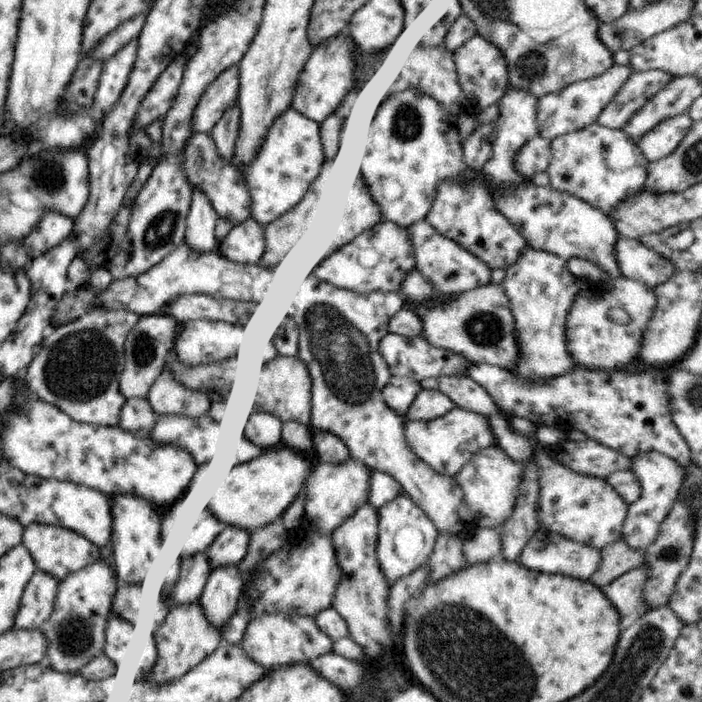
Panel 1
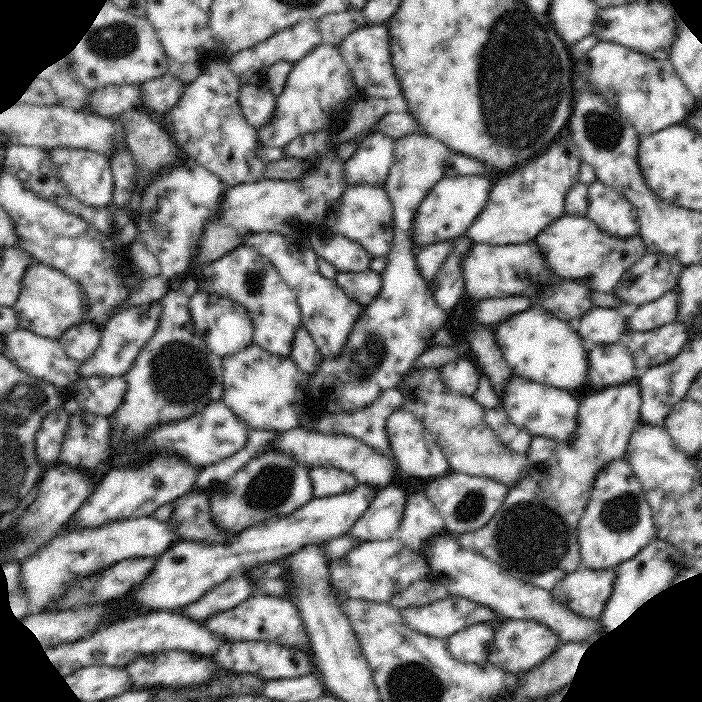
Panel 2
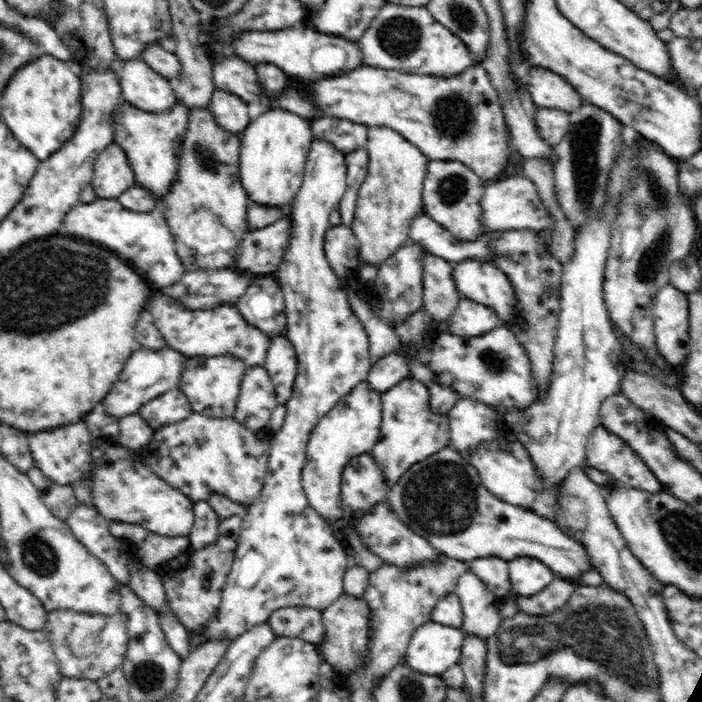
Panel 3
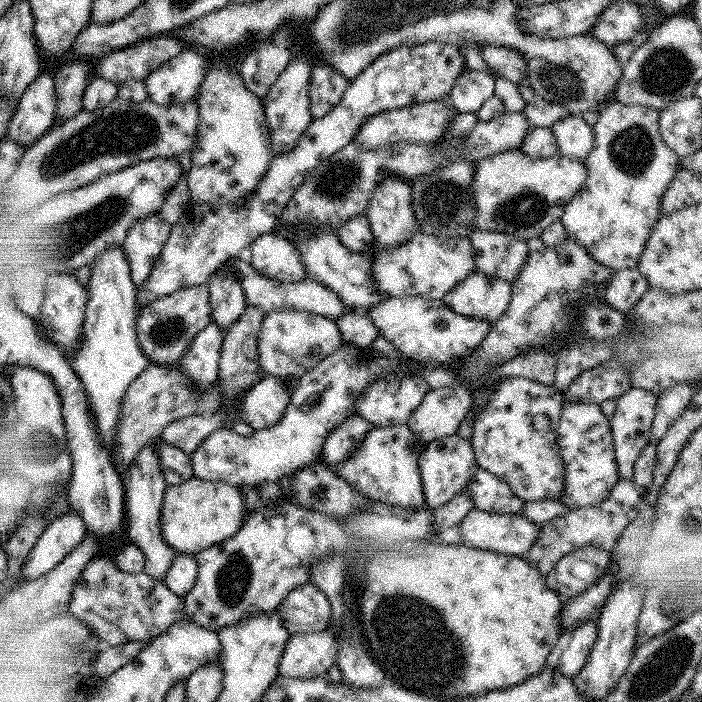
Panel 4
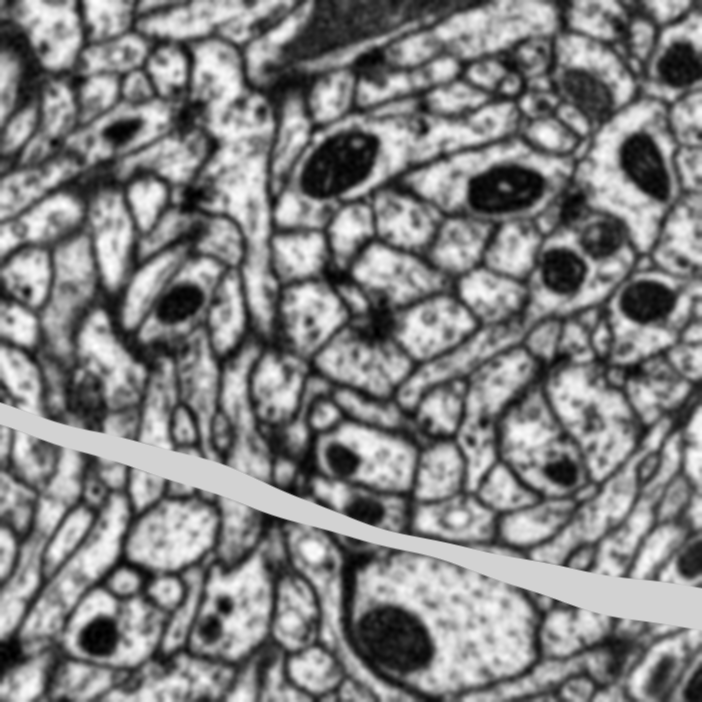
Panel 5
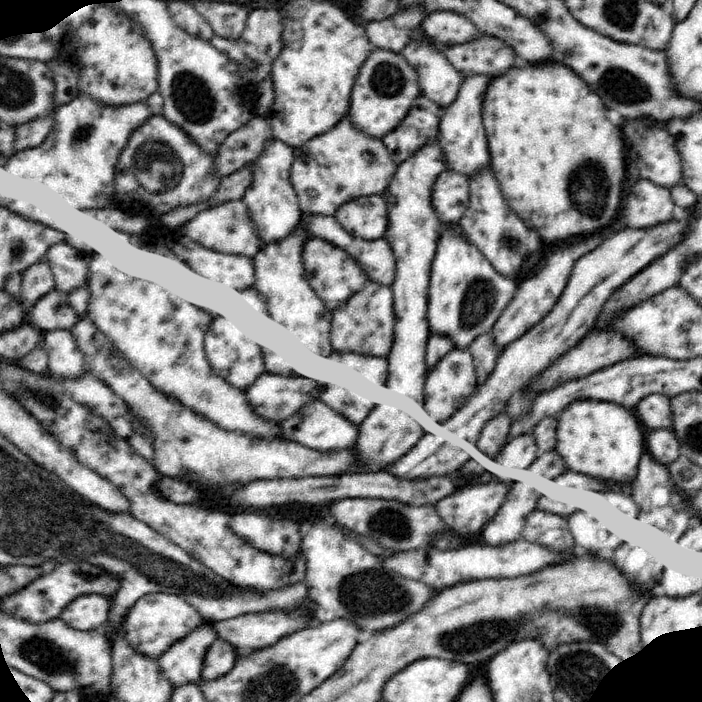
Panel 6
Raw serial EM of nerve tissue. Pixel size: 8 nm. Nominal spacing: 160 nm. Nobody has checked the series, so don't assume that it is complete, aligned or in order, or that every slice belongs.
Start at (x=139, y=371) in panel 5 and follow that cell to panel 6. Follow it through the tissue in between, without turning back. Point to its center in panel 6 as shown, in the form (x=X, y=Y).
(x=509, y=522)

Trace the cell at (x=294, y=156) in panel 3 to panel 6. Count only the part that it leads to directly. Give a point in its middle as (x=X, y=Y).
(x=604, y=441)

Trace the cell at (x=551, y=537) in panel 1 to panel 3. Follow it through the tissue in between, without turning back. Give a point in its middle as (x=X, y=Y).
(x=62, y=455)

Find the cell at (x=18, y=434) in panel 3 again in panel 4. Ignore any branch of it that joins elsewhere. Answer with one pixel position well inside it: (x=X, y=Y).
(x=583, y=639)

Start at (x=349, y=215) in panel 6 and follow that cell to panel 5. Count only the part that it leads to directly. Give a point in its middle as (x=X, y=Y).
(x=441, y=413)

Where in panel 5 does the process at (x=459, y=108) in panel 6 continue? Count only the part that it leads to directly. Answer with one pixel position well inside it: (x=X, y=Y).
(x=461, y=519)

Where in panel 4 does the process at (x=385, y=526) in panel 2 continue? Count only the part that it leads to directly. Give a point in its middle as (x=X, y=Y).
(x=201, y=364)

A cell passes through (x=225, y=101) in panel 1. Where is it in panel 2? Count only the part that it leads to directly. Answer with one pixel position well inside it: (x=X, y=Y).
(x=270, y=619)

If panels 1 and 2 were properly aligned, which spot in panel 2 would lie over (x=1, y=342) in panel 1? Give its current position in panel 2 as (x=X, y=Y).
(x=567, y=617)

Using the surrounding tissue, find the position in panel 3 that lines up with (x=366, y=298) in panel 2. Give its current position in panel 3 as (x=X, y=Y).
(x=296, y=357)

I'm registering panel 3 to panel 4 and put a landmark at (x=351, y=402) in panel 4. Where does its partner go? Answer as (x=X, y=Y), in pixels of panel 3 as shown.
(x=306, y=327)

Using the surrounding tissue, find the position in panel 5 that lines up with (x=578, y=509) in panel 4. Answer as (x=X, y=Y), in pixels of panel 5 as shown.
(x=582, y=493)

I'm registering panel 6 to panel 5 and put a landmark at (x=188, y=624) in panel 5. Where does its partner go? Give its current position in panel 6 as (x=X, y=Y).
(x=661, y=366)

